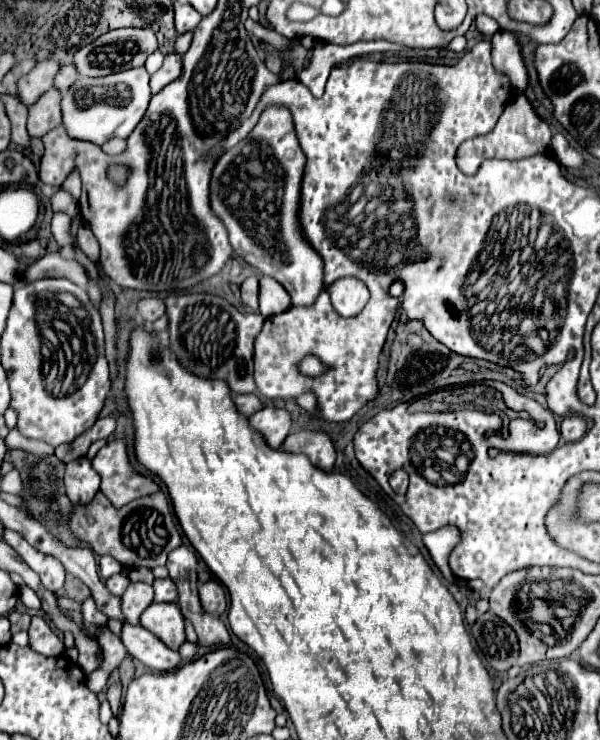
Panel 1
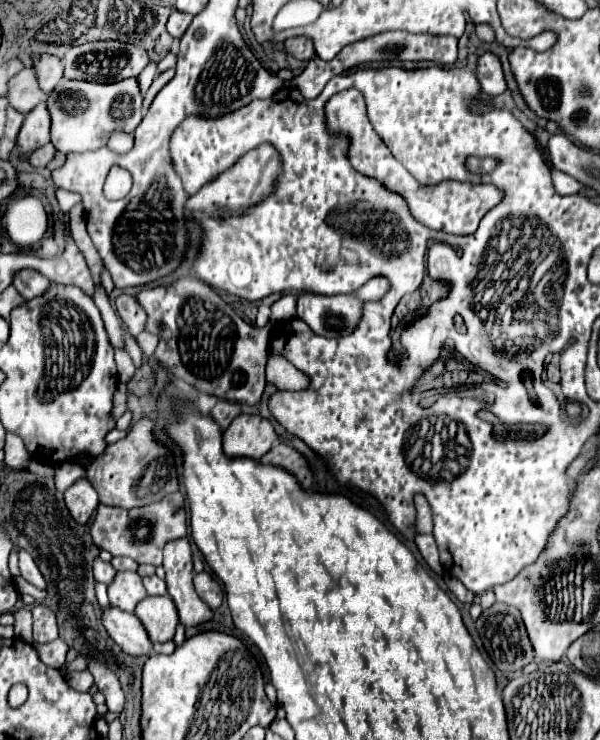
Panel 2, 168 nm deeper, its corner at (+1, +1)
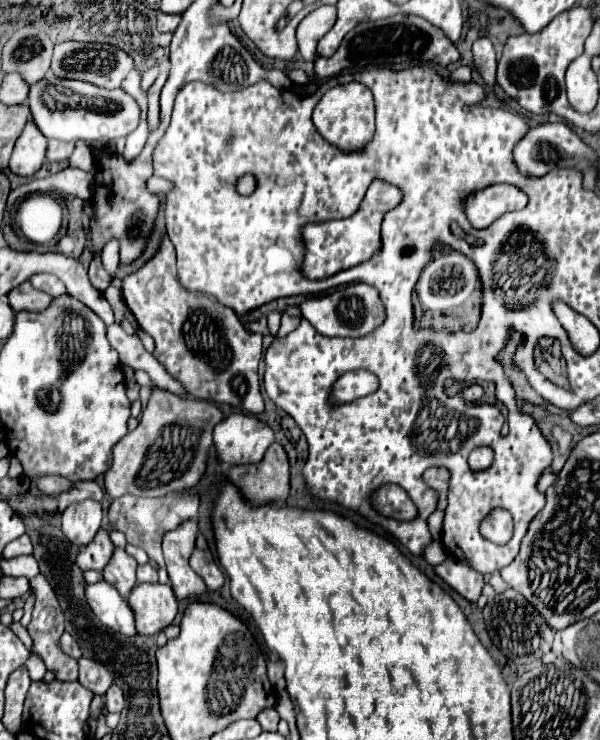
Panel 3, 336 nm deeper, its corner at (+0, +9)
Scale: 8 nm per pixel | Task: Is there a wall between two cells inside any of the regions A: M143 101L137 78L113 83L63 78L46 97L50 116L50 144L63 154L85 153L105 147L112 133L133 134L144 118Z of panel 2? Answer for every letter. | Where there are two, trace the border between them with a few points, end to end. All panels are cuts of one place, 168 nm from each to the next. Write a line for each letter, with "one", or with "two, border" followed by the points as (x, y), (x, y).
A: one

